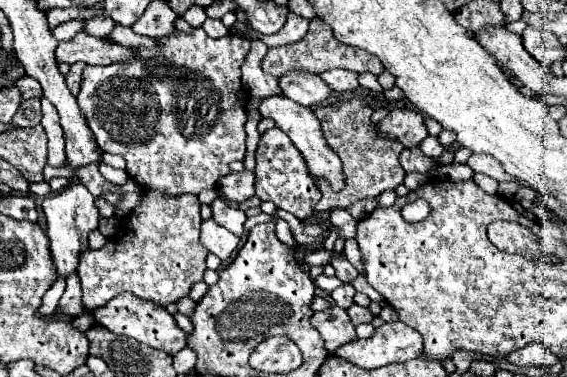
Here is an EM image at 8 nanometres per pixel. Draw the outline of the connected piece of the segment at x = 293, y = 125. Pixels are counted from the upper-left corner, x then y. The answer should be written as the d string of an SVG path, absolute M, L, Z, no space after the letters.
M274 95L274 97L266 97L262 99L258 111L262 113L262 117L270 117L276 127L280 127L288 137L290 141L298 147L298 151L304 155L306 159L306 165L310 169L312 175L318 175L318 177L324 177L330 181L332 189L342 189L344 187L344 175L342 175L342 161L336 157L334 151L330 151L330 147L326 145L326 139L320 131L320 121L316 119L314 111L310 107L304 107L304 105L298 105L296 101L290 101L288 97L284 95Z

